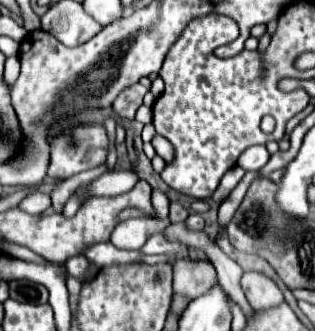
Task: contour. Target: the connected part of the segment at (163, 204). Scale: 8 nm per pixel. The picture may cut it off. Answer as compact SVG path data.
M153 191L153 209L155 209L157 221L163 221L169 217L169 199L163 191Z

